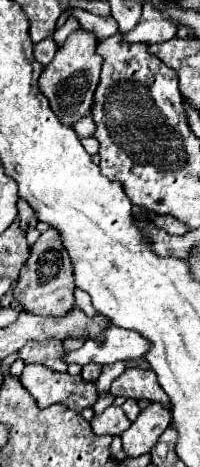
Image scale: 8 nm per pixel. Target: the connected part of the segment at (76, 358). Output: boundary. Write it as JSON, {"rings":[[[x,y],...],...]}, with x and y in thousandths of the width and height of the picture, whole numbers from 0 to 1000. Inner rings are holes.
{"rings":[[[560,696],[540,709],[510,709],[490,722],[420,730],[390,752],[340,752],[320,760],[330,777],[430,782],[450,773],[540,782],[570,773],[710,773],[740,756],[740,726],[710,726],[700,713],[640,709]]]}

